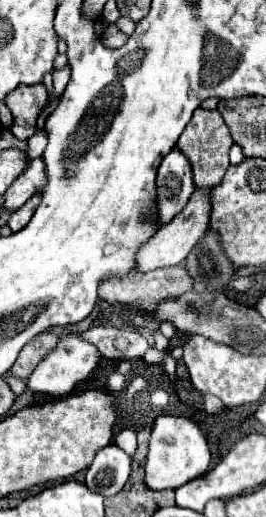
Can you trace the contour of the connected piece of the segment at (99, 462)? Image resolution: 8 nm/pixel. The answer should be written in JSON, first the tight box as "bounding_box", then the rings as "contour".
{"bounding_box":[85,445,131,497],"contour":[[[107,445],[97,451],[91,467],[85,473],[85,485],[103,497],[117,495],[131,473],[131,457],[117,445]]]}

